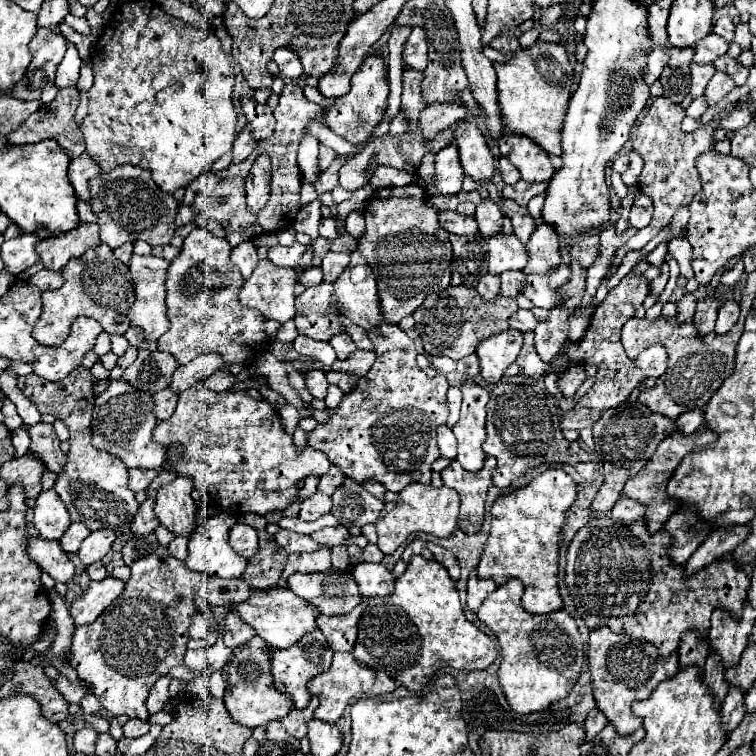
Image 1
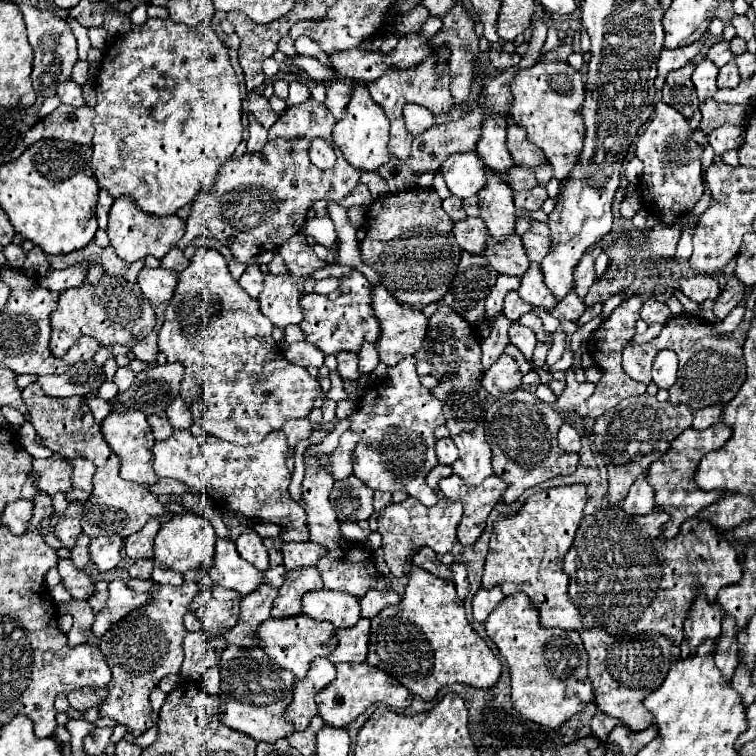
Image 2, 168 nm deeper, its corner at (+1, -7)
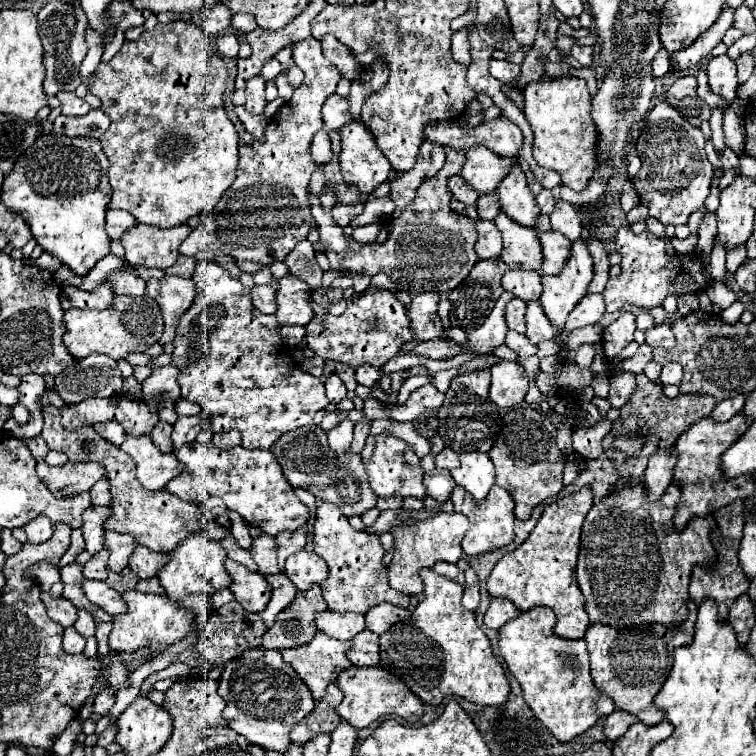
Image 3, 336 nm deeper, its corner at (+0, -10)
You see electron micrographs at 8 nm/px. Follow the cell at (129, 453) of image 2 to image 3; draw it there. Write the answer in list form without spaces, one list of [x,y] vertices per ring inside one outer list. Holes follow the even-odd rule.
[[[127,436],[121,444],[137,464],[137,480],[145,490],[163,490],[169,480],[177,478],[183,472],[183,464],[175,460],[175,454],[163,454],[149,436],[131,438]]]

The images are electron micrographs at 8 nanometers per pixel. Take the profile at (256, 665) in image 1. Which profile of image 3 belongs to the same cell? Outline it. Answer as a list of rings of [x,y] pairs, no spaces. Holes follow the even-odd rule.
[[[265,648],[247,650],[231,660],[223,668],[219,694],[227,702],[223,716],[229,722],[229,728],[265,750],[285,752],[291,744],[291,728],[315,710],[315,700],[299,674],[285,664],[281,652]]]

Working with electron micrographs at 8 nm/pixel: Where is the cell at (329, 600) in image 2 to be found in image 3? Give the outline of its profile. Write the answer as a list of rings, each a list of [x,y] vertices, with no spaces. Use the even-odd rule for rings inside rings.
[[[321,612],[317,618],[317,628],[331,638],[337,640],[353,640],[359,632],[365,630],[365,616],[363,614],[341,614],[341,612]]]

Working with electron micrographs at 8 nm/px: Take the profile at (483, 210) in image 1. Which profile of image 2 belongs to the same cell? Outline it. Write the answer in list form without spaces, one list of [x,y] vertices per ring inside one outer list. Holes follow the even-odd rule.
[[[518,235],[506,237],[506,241],[494,241],[494,237],[490,237],[482,255],[498,273],[506,273],[506,275],[522,277],[530,263]]]

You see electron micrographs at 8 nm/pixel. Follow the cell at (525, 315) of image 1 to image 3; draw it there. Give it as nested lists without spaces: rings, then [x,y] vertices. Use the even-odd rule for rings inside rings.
[[[513,330],[507,332],[505,346],[509,346],[511,350],[515,350],[519,358],[529,358],[529,356],[535,356],[535,354],[537,354],[537,346],[531,344],[527,336],[517,334],[517,332],[513,332]]]

